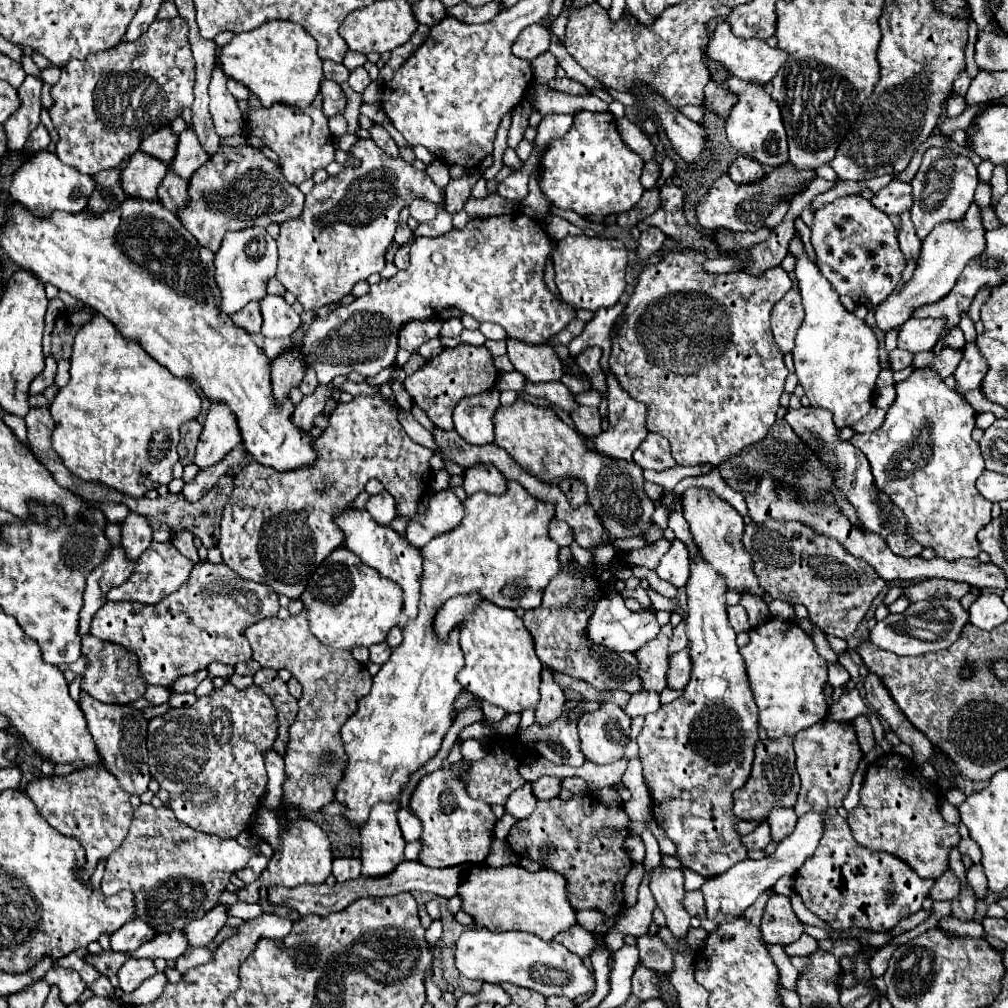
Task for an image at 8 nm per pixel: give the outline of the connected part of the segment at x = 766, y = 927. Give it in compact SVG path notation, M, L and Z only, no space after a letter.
M773 894L765 904L761 918L761 934L769 944L787 946L803 934L803 922L795 916L791 900L781 894Z

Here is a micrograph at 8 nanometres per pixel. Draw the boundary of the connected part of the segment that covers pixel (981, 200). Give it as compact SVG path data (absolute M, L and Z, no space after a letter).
M979 182L977 190L975 190L975 204L979 208L987 208L989 206L989 200L991 200L991 186Z

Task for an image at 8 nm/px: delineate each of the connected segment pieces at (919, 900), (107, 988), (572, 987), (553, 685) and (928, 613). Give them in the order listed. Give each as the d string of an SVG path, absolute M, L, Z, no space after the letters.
M829 818L821 846L805 860L795 874L793 890L801 896L807 910L835 930L863 928L889 932L899 920L921 910L933 882L919 878L905 862L887 852L871 852L859 846L845 818Z
M103 976L103 978L99 978L99 980L95 980L95 982L93 982L93 984L89 984L87 988L89 988L95 996L105 996L105 998L113 992L113 986L109 984L109 980L107 980L105 976Z
M471 928L457 940L455 952L457 968L463 976L471 980L481 980L489 984L517 984L535 990L543 996L567 996L577 998L579 994L595 990L595 976L585 968L583 960L569 952L565 946L545 942L529 932L489 932L487 928Z
M543 668L543 672L541 672L541 702L535 710L537 724L545 726L545 724L553 722L555 718L559 718L563 704L565 704L565 696L563 696L561 688L557 686L557 682L553 680L553 670Z
M933 598L909 604L909 608L901 614L889 614L885 620L875 624L869 638L881 650L893 652L897 656L921 656L949 648L961 636L961 630L967 622L969 612L959 604L957 598Z

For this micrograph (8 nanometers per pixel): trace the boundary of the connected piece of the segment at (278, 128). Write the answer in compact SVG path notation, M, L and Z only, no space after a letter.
M319 94L303 112L293 112L293 106L281 106L281 104L273 104L271 108L265 108L255 96L251 96L249 98L249 120L245 124L245 132L249 136L263 138L265 144L279 154L281 172L295 186L311 178L317 168L325 168L335 158L335 144L329 134L327 118L321 112Z

